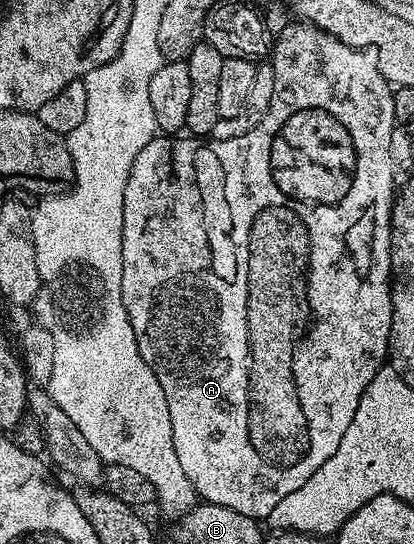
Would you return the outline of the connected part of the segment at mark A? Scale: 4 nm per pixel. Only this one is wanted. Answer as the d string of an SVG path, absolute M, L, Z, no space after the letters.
M293 23L277 34L272 50L272 64L276 75L276 92L272 95L272 103L262 116L262 121L252 131L240 135L236 139L195 139L190 135L158 135L153 141L136 155L136 163L132 163L128 183L124 187L124 231L122 232L122 298L128 311L128 319L132 323L132 331L136 335L136 343L144 363L152 367L156 379L160 379L160 387L164 387L164 399L168 399L168 415L172 419L172 443L176 447L176 459L180 459L180 467L184 467L184 475L192 483L195 494L203 502L232 507L232 511L240 511L240 515L248 515L255 519L269 518L272 507L296 491L296 487L304 487L305 481L312 476L312 471L324 467L327 459L332 459L336 447L340 447L340 439L344 439L344 431L348 431L348 423L352 423L352 415L356 415L356 407L360 407L360 395L372 383L372 379L383 368L390 347L390 324L392 323L392 303L390 302L390 211L394 208L396 185L394 189L394 160L390 158L390 144L396 128L394 119L394 93L390 82L382 78L375 58L363 55L350 45L345 45L331 33L317 29L315 25Z

